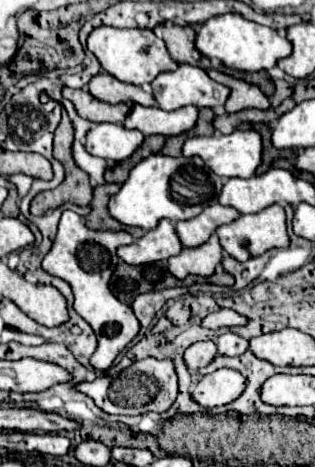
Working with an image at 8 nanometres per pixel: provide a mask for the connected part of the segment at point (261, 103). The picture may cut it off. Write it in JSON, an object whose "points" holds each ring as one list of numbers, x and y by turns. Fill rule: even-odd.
{"points":[[219,71,215,75,215,81,223,83,231,89,231,95,225,103,227,113,237,113,237,111,243,111,243,109,269,109,269,99,259,91,259,87,249,85,241,79,229,77,229,75,219,73]]}

